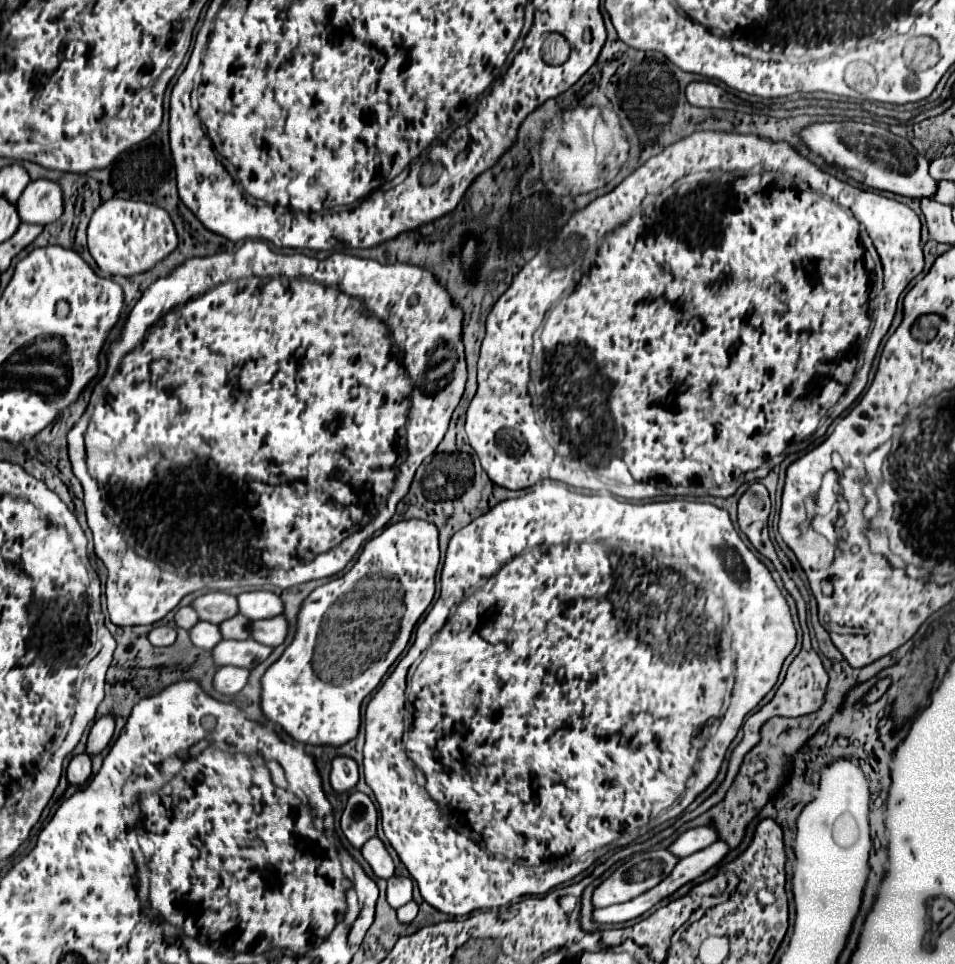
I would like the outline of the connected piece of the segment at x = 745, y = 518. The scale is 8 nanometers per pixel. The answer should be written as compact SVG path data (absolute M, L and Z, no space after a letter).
M762 483L750 485L750 489L738 501L738 525L740 531L750 539L750 543L760 551L764 557L772 561L776 571L780 573L784 583L794 583L782 563L776 557L774 545L768 537L768 515L770 515L770 497Z

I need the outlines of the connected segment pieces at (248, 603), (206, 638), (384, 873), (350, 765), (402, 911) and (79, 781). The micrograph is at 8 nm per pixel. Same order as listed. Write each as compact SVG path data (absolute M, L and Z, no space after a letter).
M258 589L258 591L246 591L238 595L240 613L248 619L270 619L284 613L284 603L274 591Z
M200 621L196 627L192 627L190 631L190 639L196 647L200 649L214 649L220 641L222 641L222 633L220 633L220 627L214 625L214 623L206 623L206 621Z
M372 837L364 843L362 847L362 855L364 859L370 863L370 867L374 869L374 873L382 879L390 879L394 875L394 861L390 857L390 853L386 851L384 843L378 837Z
M336 757L332 761L330 783L336 791L352 791L358 783L358 763L352 757Z
M410 901L410 903L406 903L406 905L402 905L402 907L398 909L398 919L400 919L402 923L410 923L416 915L418 915L418 905L416 905L416 901Z
M80 753L80 755L74 755L68 763L68 781L72 785L84 785L86 779L90 777L90 757L88 753Z

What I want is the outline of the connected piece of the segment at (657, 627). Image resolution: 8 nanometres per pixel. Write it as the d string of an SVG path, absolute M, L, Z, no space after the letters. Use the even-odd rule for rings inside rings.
M545 479L545 480L542 480L542 482L538 482L538 483L537 483L537 484L535 484L535 485L534 485L534 487L532 487L532 488L530 488L530 490L529 490L529 491L528 491L528 493L524 493L524 495L520 495L520 497L516 497L516 499L506 499L506 501L502 501L502 503L498 503L498 505L496 505L496 507L494 507L494 509L490 509L490 511L488 511L488 513L484 513L484 515L480 515L480 517L478 517L478 519L474 519L474 521L472 521L472 523L470 523L470 525L466 525L466 527L464 527L464 529L460 529L460 531L458 531L458 533L454 533L454 537L452 537L452 539L450 539L450 545L448 545L448 553L446 553L446 561L444 561L444 569L442 569L442 577L440 577L440 587L442 587L442 591L440 591L440 599L438 599L438 601L436 601L436 603L434 603L434 607L432 607L432 609L430 609L430 613L428 613L428 615L426 615L426 619L424 619L424 621L422 621L422 623L420 623L420 627L418 627L418 631L416 631L416 641L414 641L414 645L412 645L412 647L410 647L410 649L408 649L408 655L404 655L404 657L402 657L402 659L400 659L400 663L398 663L398 665L396 665L396 669L394 669L394 671L392 671L392 673L390 673L390 677L388 677L388 679L386 679L386 681L384 681L384 685L382 685L382 687L380 687L380 689L378 689L378 691L376 691L376 693L374 693L374 697L372 697L372 699L370 699L370 703L368 703L368 705L366 705L366 721L364 721L364 727L366 727L366 745L364 745L364 775L366 775L366 783L368 783L368 787L370 787L370 789L372 789L372 791L374 791L374 795L376 795L376 801L378 801L378 805L380 805L380 813L382 813L382 829L384 829L384 833L386 833L386 837L388 837L388 841L390 841L390 843L392 843L392 847L394 847L394 849L396 849L396 853L398 853L398 855L400 855L400 859L402 859L402 863L404 863L404 865L406 865L406 869L408 869L408 871L410 871L410 875L412 875L412 877L414 877L414 879L416 879L416 883L418 883L418 889L420 889L420 895L422 895L422 897L424 897L424 901L426 901L426 903L430 903L430 905L432 905L432 907L436 907L436 909L438 909L438 911L442 911L442 913L445 913L445 914L446 914L446 915L448 915L448 916L450 916L450 917L453 917L453 918L460 918L460 917L464 917L464 916L466 916L466 915L468 915L468 914L470 914L470 913L471 913L471 912L472 912L472 911L476 911L476 910L478 910L478 909L490 909L490 908L493 908L493 907L496 907L496 908L502 908L502 907L509 907L509 906L510 906L510 905L512 905L512 904L514 904L514 903L516 903L516 902L519 902L519 901L521 901L521 898L522 898L522 897L524 897L524 895L544 895L544 893L548 893L548 891L550 891L550 889L554 889L554 887L556 887L556 885L560 885L560 883L566 883L566 881L572 881L572 879L574 879L574 877L578 877L578 875L580 875L580 873L582 873L582 871L586 871L586 869L588 869L588 867L590 867L590 865L592 865L592 863L594 863L594 861L596 861L596 859L600 859L600 857L602 857L602 855L604 855L604 853L606 853L606 851L610 851L610 849L616 849L616 847L624 847L624 845L628 845L628 843L632 843L632 839L636 839L636 837L638 837L638 835L640 835L640 833L646 833L646 831L648 831L648 825L650 825L650 829L652 829L652 827L656 827L656 825L658 825L658 823L660 823L660 821L666 821L666 819L670 819L670 817L674 817L674 815L678 815L678 813L682 813L682 811L684 811L684 809L686 809L686 807L688 807L688 805L690 805L690 803L692 803L692 801L694 801L694 799L696 799L696 797L698 797L698 795L700 795L700 793L704 793L704 791L706 791L706 789L708 789L708 787L710 787L710 785L712 785L712 781L714 781L714 779L716 779L716 775L718 775L718 771L720 771L720 765L722 765L722 761L724 761L724 755L726 755L726 751L728 751L728 747L730 747L730 743L732 743L732 741L734 741L734 737L736 737L736 735L738 735L738 729L740 729L740 727L742 727L742 721L744 721L744 717L746 717L746 715L748 715L748 713L750 713L750 711L752 711L752 709L754 709L754 707L756 707L756 705L758 705L758 703L760 703L760 701L762 701L762 699L764 699L764 695L766 695L766 693L768 693L768 691L770 691L770 689L772 689L772 687L774 687L774 685L776 685L776 681L778 681L778 675L780 675L780 669L782 669L782 663L784 663L784 661L786 661L786 657L788 657L788 655L790 655L790 653L792 653L792 649L794 649L794 647L796 647L796 629L794 629L794 625L792 625L792 617L790 617L790 609L788 609L788 605L786 605L786 599L784 599L784 597L782 597L782 593L780 593L780 589L778 589L778 587L776 587L776 583L774 583L774 579L772 579L772 575L770 575L770 571L768 571L768 569L766 569L766 567L764 567L764 563L760 563L760 561L758 561L758 559L756 559L756 557L754 557L754 553L752 553L752 551L750 551L750 549L748 549L748 547L746 547L746 543L742 543L742 539L740 539L740 535L738 535L738 531L737 531L737 530L736 530L736 528L735 528L735 527L734 527L734 524L733 524L733 522L732 522L732 521L731 521L731 519L730 519L730 517L728 517L728 511L726 511L726 509L720 509L720 507L716 507L716 505L712 505L712 503L708 503L708 502L702 502L702 501L697 501L697 500L692 500L692 499L686 499L686 498L673 498L673 499L670 499L670 500L668 500L668 501L649 501L649 502L648 502L648 501L647 501L647 502L643 502L643 499L624 499L624 497L618 497L618 495L612 495L612 493L608 493L608 491L594 491L594 492L591 492L591 491L590 491L590 489L586 489L586 490L582 490L582 489L578 489L578 488L575 488L575 487L572 487L572 486L570 486L570 485L566 485L566 484L565 484L565 483L562 483L562 481L552 481L552 479ZM730 671L734 671L734 677L736 677L736 685L734 685L734 693L732 693L732 703L730 703L730 707L728 707L728 711L726 711L726 715L724 715L724 717L720 717L720 709L722 709L722 703L724 703L724 693L726 693L726 679L728 679L728 677L730 677ZM710 719L720 719L720 721L718 721L718 729L716 729L716 733L714 733L714 739L710 739L710 741L714 741L714 743L712 743L712 747L714 747L714 749L712 749L712 747L710 747L710 749L708 749L708 747L706 747L706 749L704 749L704 745L706 745L706 737L704 737L704 729L706 729L706 725L710 725ZM416 771L420 771L420 773L422 773L422 775L424 775L424 779L426 779L426 785L424 785L424 787L420 787L420 785L418 785L418 777L416 777ZM690 777L694 777L694 783L690 783L690 785L692 785L692 787L690 787L690 789L688 789L688 787L686 787L686 785L688 785L688 779L690 779Z

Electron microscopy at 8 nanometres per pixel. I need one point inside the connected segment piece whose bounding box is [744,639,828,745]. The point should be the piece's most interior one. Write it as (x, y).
(803, 690)

